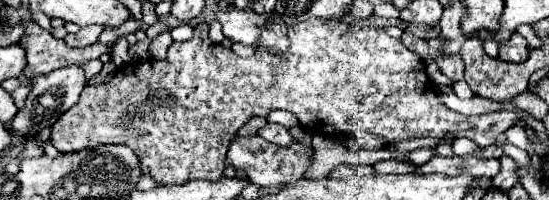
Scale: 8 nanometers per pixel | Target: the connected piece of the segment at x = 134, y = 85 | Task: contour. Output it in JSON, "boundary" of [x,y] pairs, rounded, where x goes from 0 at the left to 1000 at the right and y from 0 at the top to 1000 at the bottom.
{"boundary":[[[566,90],[526,130],[526,260],[494,270],[479,240],[461,280],[439,290],[424,250],[388,220],[377,180],[381,130],[359,120],[344,210],[315,210],[301,300],[250,300],[220,330],[191,420],[151,440],[144,510],[126,540],[93,630],[93,720],[107,760],[140,760],[180,720],[228,720],[257,810],[257,860],[286,920],[333,920],[344,900],[399,900],[421,690],[461,580],[479,580],[494,550],[523,550],[541,580],[545,620],[566,670],[628,680],[650,650],[676,660],[701,710],[741,700],[756,680],[847,680],[869,730],[902,720],[942,600],[942,560],[894,560],[847,580],[818,550],[800,510],[776,330],[756,260],[734,230],[727,190],[712,190],[698,140],[628,130],[621,100]]]}

